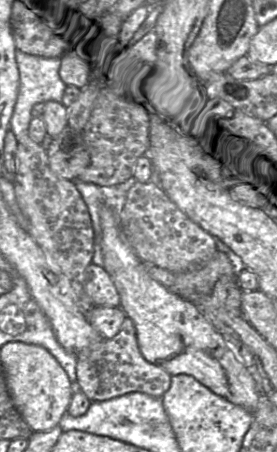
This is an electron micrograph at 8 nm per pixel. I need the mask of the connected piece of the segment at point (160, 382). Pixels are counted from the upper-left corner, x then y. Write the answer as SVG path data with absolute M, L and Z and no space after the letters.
M126 315L119 332L77 353L76 385L90 401L104 401L128 393L140 392L162 398L170 386L171 375L148 362L140 352L136 330Z

